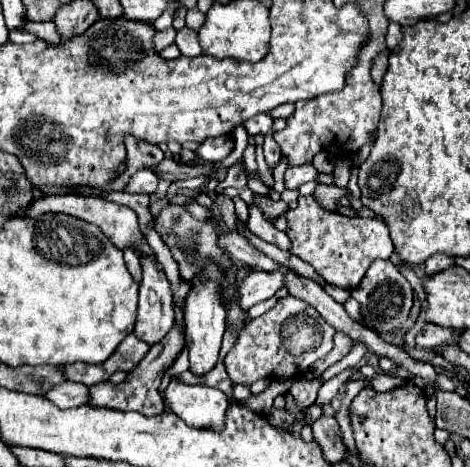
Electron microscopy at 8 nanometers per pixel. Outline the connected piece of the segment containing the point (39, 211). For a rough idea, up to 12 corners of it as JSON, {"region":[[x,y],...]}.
{"region":[[82,195],[38,197],[28,217],[66,213],[100,227],[118,249],[142,241],[138,215],[124,205]]}

